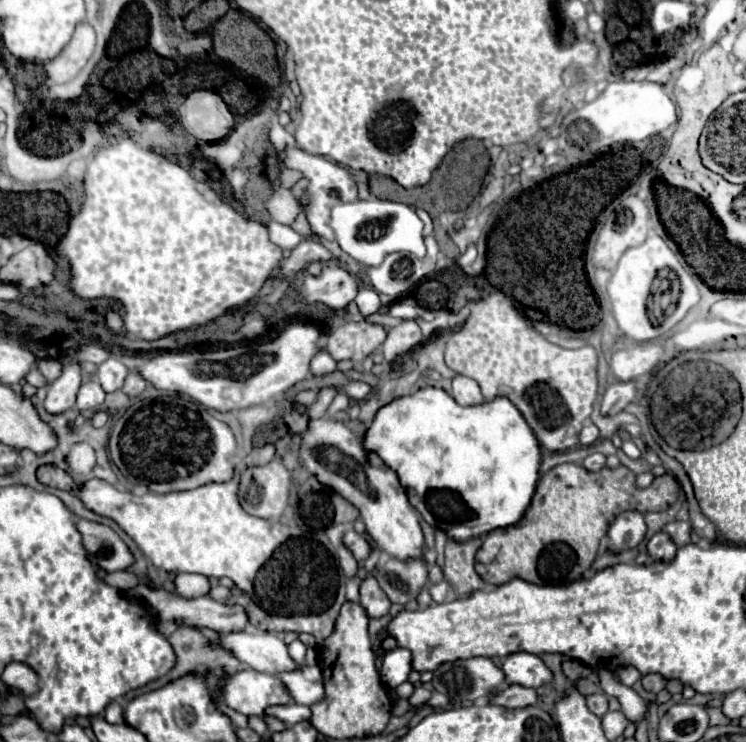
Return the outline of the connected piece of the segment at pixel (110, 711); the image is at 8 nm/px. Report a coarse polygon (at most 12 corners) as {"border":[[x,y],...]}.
{"border":[[108,703],[104,719],[108,723],[124,723],[118,703]]}

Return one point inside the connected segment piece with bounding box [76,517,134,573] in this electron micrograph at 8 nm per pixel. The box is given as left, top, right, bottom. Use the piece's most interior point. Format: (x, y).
(102, 545)

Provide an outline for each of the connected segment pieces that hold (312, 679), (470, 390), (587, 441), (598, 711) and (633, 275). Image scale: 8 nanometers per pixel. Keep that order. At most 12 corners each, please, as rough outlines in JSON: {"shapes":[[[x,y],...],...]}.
{"shapes":[[[320,667],[280,673],[296,703],[324,699]],[[470,377],[452,379],[458,405],[484,403],[478,383]],[[586,423],[580,431],[580,445],[598,441],[598,427]],[[604,693],[588,695],[586,703],[594,715],[608,711]],[[658,235],[622,255],[608,295],[618,327],[634,341],[672,329],[650,323],[646,299],[664,267],[688,277]]]}

